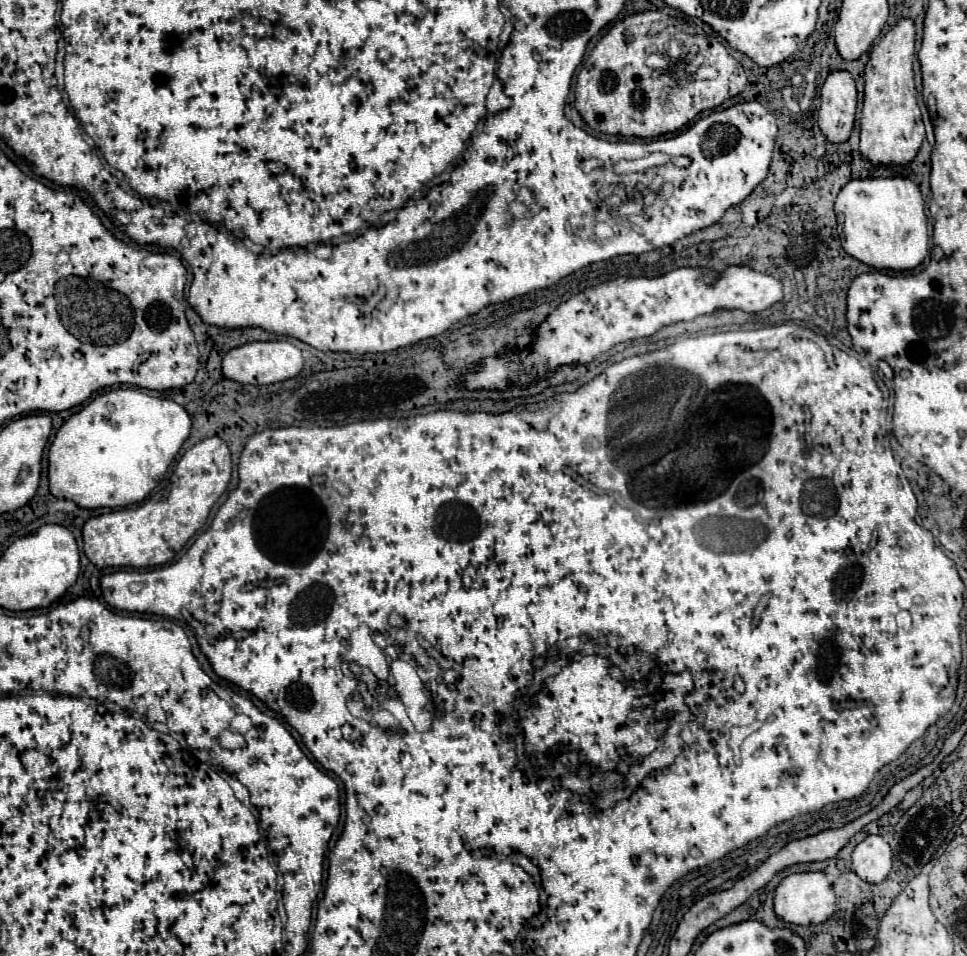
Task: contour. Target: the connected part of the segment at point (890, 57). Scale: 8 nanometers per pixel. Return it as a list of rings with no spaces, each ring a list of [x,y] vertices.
[[[901,19],[871,51],[865,65],[865,103],[860,114],[859,151],[873,165],[907,165],[925,139],[913,81],[915,23]]]

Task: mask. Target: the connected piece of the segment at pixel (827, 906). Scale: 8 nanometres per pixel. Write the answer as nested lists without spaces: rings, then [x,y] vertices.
[[[817,871],[817,873],[795,873],[785,877],[779,887],[775,889],[775,899],[773,899],[773,909],[775,915],[791,925],[819,925],[825,923],[833,911],[835,911],[835,893],[825,877],[825,873]]]

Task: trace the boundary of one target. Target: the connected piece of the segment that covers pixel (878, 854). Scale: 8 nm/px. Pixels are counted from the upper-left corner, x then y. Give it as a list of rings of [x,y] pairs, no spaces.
[[[871,835],[861,841],[853,851],[853,871],[867,883],[881,883],[891,871],[891,847],[879,837]]]

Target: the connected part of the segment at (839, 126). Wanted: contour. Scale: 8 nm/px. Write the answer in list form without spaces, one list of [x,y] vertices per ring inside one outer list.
[[[833,71],[821,87],[817,125],[827,141],[845,143],[853,131],[857,113],[857,89],[847,71]]]

